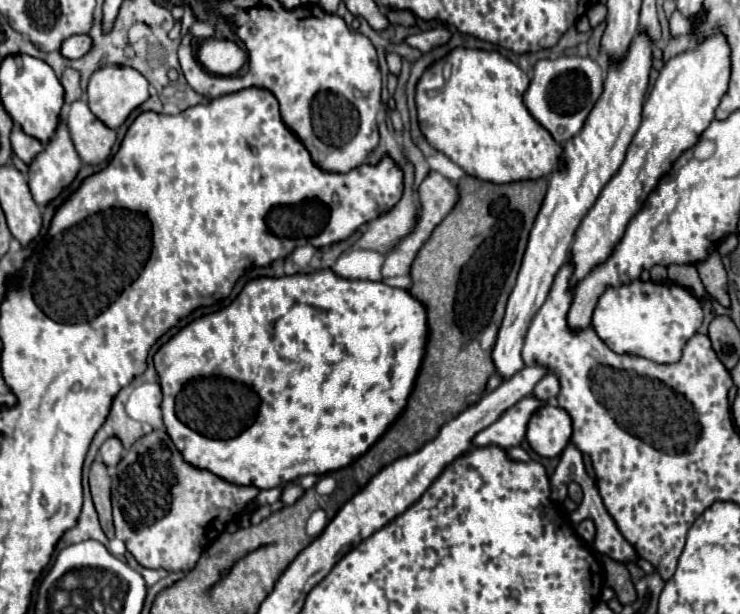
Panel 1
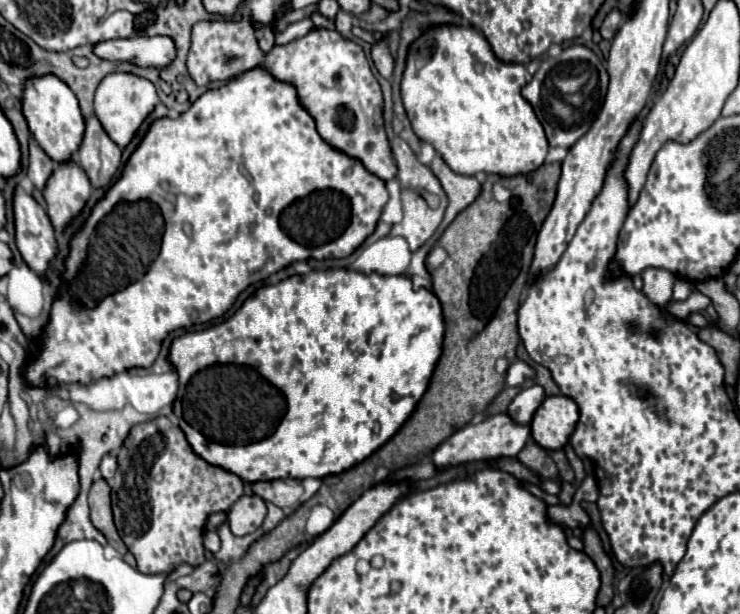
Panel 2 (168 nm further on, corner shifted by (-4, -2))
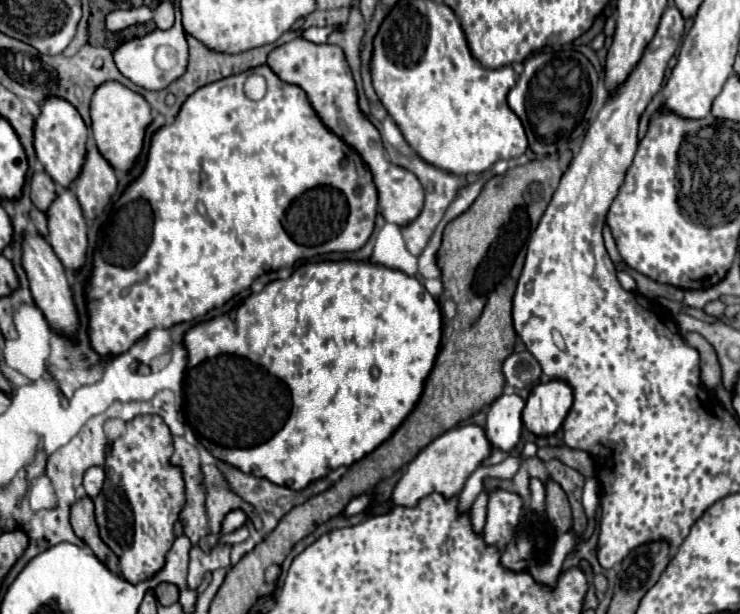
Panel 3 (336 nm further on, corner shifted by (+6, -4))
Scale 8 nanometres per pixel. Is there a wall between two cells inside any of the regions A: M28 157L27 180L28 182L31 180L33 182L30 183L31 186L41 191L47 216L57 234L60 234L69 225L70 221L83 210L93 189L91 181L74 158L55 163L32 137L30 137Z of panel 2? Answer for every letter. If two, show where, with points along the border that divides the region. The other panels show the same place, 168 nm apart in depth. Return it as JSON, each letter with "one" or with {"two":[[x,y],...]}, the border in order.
{"A":{"two":[[55,163],[47,177],[41,190]]}}

